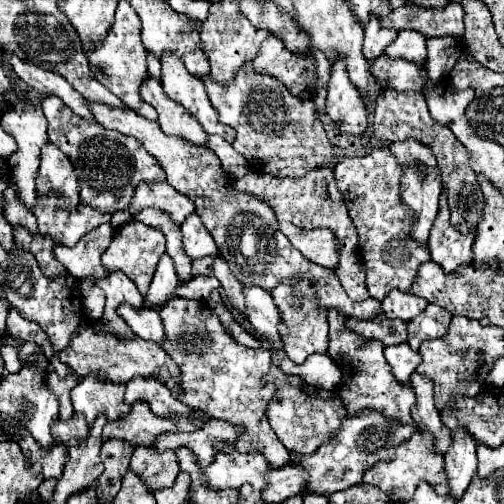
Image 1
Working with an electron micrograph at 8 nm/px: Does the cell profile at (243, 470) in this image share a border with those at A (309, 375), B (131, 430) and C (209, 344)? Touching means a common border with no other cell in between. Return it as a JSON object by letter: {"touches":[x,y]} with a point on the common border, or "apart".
{"A":"apart","B":"apart","C":{"touches":[253,452]}}

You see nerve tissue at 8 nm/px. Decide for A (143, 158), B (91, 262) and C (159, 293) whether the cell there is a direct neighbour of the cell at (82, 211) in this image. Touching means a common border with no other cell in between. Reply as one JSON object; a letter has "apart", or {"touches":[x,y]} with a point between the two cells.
{"A":{"touches":[95,209]},"B":{"touches":[81,237]},"C":"apart"}

